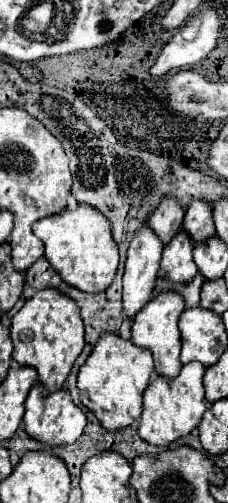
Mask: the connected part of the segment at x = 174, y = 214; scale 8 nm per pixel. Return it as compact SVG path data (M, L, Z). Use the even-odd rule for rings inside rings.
M167 195L161 201L161 205L157 207L157 211L149 217L147 225L149 225L149 229L155 231L155 235L165 245L165 243L169 243L169 239L173 239L173 235L177 235L177 229L181 229L183 215L185 215L185 211L179 207L179 203Z

